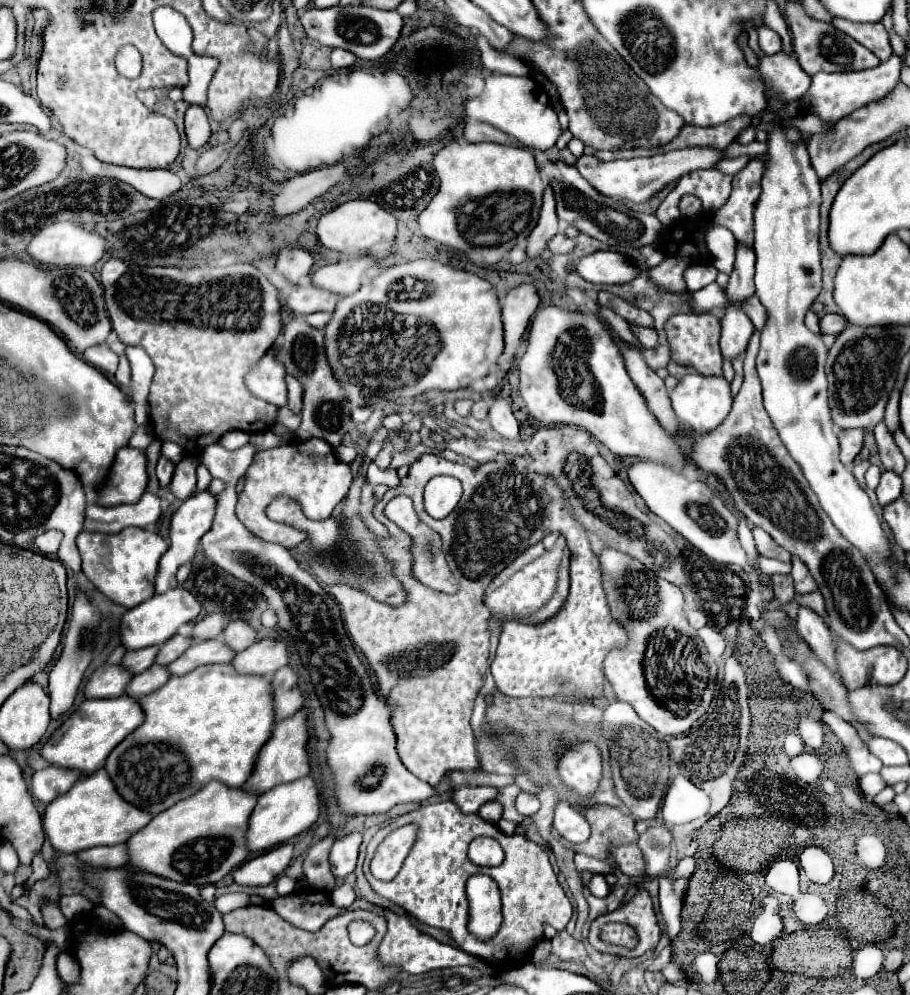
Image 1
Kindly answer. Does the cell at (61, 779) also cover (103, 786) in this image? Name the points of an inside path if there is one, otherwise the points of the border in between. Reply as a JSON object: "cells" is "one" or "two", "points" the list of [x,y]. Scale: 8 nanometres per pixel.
{"cells":"two","points":[[44,806],[69,791],[84,776]]}

